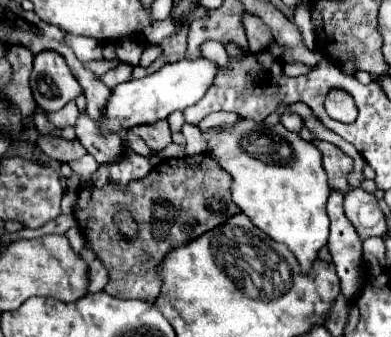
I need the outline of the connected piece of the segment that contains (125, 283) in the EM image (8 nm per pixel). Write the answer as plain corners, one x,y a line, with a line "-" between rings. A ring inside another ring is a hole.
212,153
196,157
174,157
158,163
150,175
132,179
126,187
106,183
104,187
84,185
78,189
74,219
84,233
86,245
108,269
108,285
104,291
120,299
154,301
160,293
160,279
154,267
162,257
190,239
222,225
228,217
240,213
240,207
230,195
232,177
216,163
-
128,211
138,225
136,239
124,239
114,215

